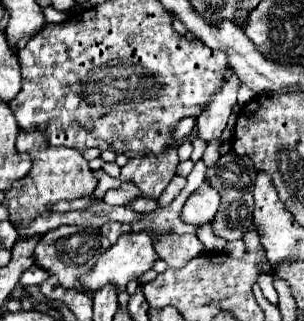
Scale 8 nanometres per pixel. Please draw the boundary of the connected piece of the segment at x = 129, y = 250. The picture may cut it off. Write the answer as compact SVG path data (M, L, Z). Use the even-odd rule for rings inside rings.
M139 231L139 233L131 233L131 235L123 235L119 243L115 243L109 251L105 251L103 255L99 255L97 259L97 265L93 267L93 271L89 275L85 275L81 279L81 283L91 291L99 291L103 285L111 283L115 285L119 291L125 289L125 285L131 281L131 279L139 279L143 273L147 273L149 269L153 269L153 263L159 259L153 243L155 243L155 231Z

